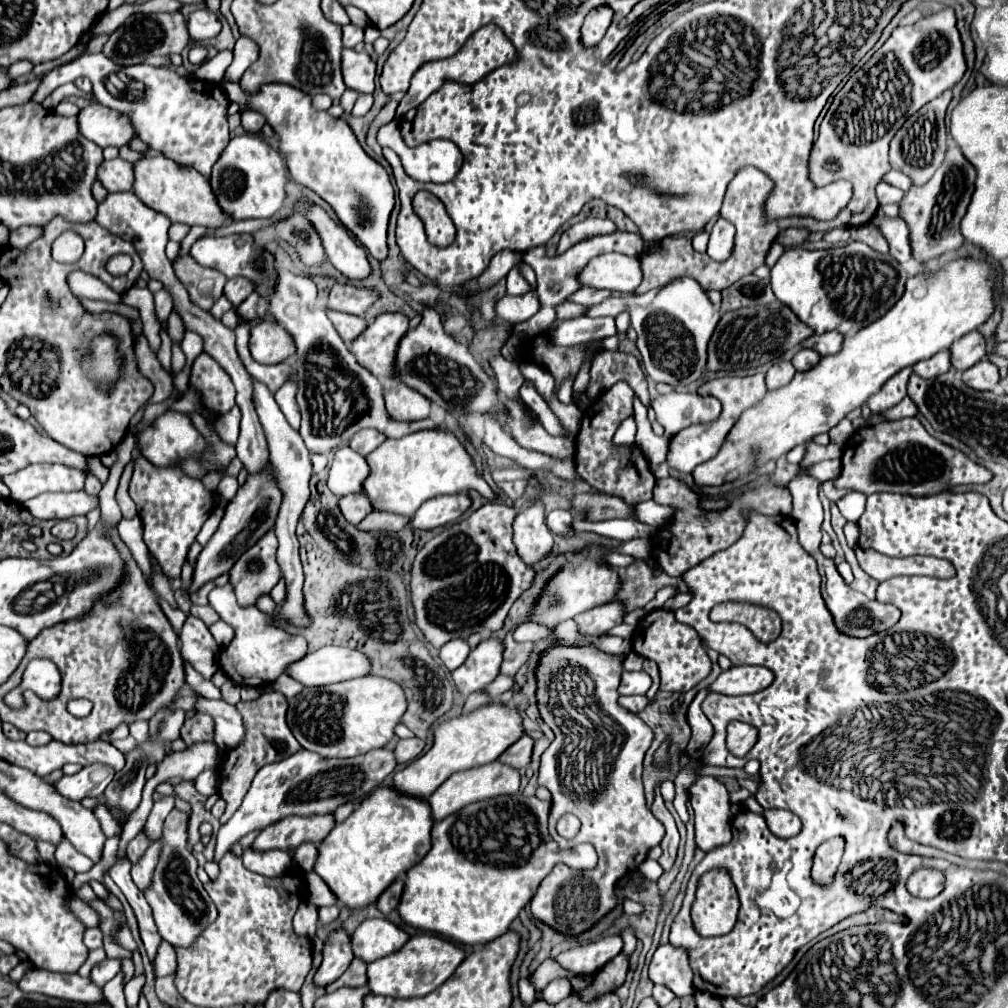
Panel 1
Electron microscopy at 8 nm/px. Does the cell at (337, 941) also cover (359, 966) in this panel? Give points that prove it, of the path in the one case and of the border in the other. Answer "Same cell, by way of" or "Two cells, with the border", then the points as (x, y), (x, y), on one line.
Two cells, with the border (325, 989), (344, 974), (354, 958)

